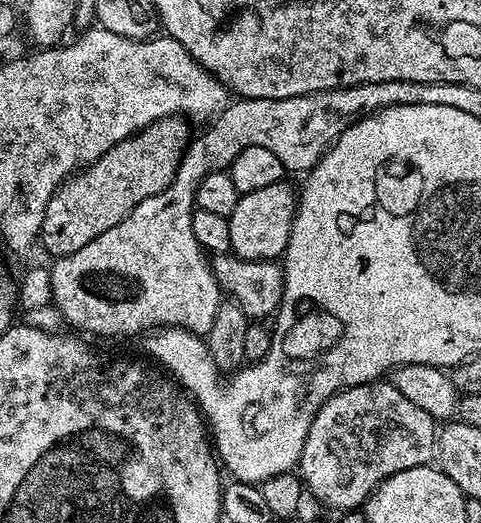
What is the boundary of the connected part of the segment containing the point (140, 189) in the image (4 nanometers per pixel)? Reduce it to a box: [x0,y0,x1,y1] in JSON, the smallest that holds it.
[39,116,191,258]

